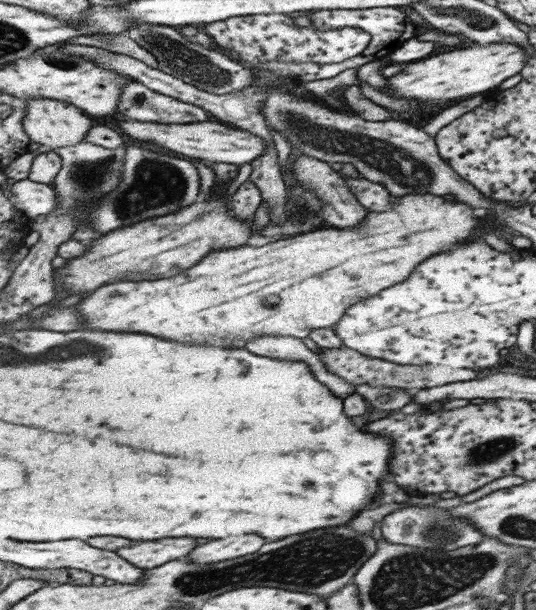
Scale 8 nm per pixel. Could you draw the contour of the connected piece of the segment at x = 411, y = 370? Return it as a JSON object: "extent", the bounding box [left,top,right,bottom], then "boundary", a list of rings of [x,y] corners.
{"extent":[319,345,479,388],"boundary":[[[342,345],[338,348],[321,348],[319,355],[323,357],[325,365],[327,365],[333,373],[351,381],[355,387],[365,384],[385,384],[385,386],[397,386],[397,388],[435,388],[439,386],[445,386],[445,384],[451,384],[451,382],[467,382],[467,380],[477,380],[479,378],[479,372],[475,370],[453,370],[449,366],[401,366],[401,364],[393,364],[393,362],[387,362],[387,360],[381,360],[379,358],[369,357],[367,355],[349,348],[349,346]]]}

